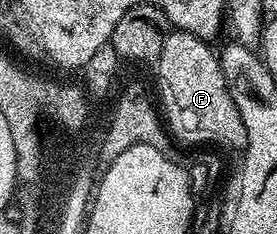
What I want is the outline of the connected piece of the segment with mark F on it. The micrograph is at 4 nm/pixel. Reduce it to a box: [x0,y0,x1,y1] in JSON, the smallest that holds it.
[157,32,247,151]

